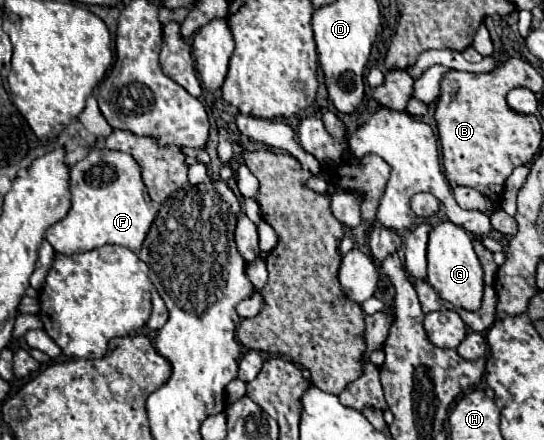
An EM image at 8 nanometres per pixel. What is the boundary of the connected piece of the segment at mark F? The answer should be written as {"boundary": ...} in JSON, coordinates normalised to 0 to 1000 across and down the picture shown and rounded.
{"boundary":[[[171,336],[131,382],[131,477],[86,523],[83,545],[101,573],[119,582],[175,568],[193,555],[219,555],[252,573],[281,500],[285,477],[259,409],[259,382],[244,355],[215,341]]]}

